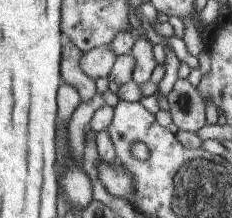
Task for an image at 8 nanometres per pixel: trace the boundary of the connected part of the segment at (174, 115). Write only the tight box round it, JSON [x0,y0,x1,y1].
[166,79,206,133]

